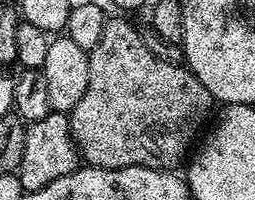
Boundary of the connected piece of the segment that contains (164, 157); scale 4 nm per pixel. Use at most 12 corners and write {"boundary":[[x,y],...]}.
{"boundary":[[128,20],[70,113],[93,168],[175,169],[212,96]]}

